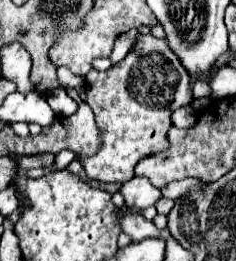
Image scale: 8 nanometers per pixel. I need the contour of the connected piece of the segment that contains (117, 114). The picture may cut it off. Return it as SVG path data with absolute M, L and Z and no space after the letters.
M141 35L137 39L135 49L117 65L113 65L107 71L97 71L92 69L85 81L85 95L87 103L95 113L97 127L101 131L101 147L95 155L83 157L81 163L87 171L89 179L97 181L127 181L133 177L133 167L139 163L139 159L161 153L169 147L167 141L167 131L171 127L171 113L177 107L189 105L193 101L191 95L191 79L185 67L181 65L181 59L173 53L169 43L165 39L157 39L153 35Z

